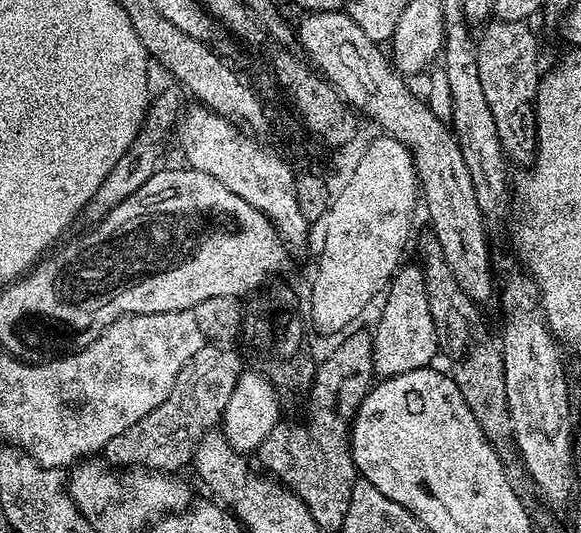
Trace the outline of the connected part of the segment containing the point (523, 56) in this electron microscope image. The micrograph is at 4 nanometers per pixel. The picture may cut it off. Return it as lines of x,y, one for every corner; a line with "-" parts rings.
492,18
482,28
483,36
478,36
476,59
477,74
480,77
482,92
485,95
486,104
496,123
496,133
503,154
512,164
530,164
535,157
537,146
537,128
535,125
535,98
539,92
539,39
530,31
526,22
507,21

